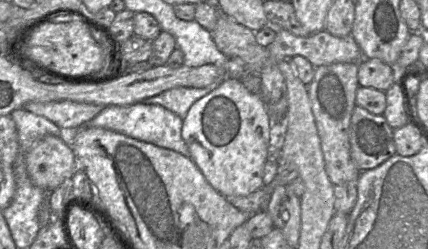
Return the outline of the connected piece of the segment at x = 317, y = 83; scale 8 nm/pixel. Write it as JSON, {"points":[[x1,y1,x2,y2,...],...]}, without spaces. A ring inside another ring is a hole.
{"points":[[334,63,316,67,314,78,307,88,321,141,325,171,330,181,333,185,357,182,361,171,351,158,349,129,351,116,356,106,356,92,359,88,358,63]]}

